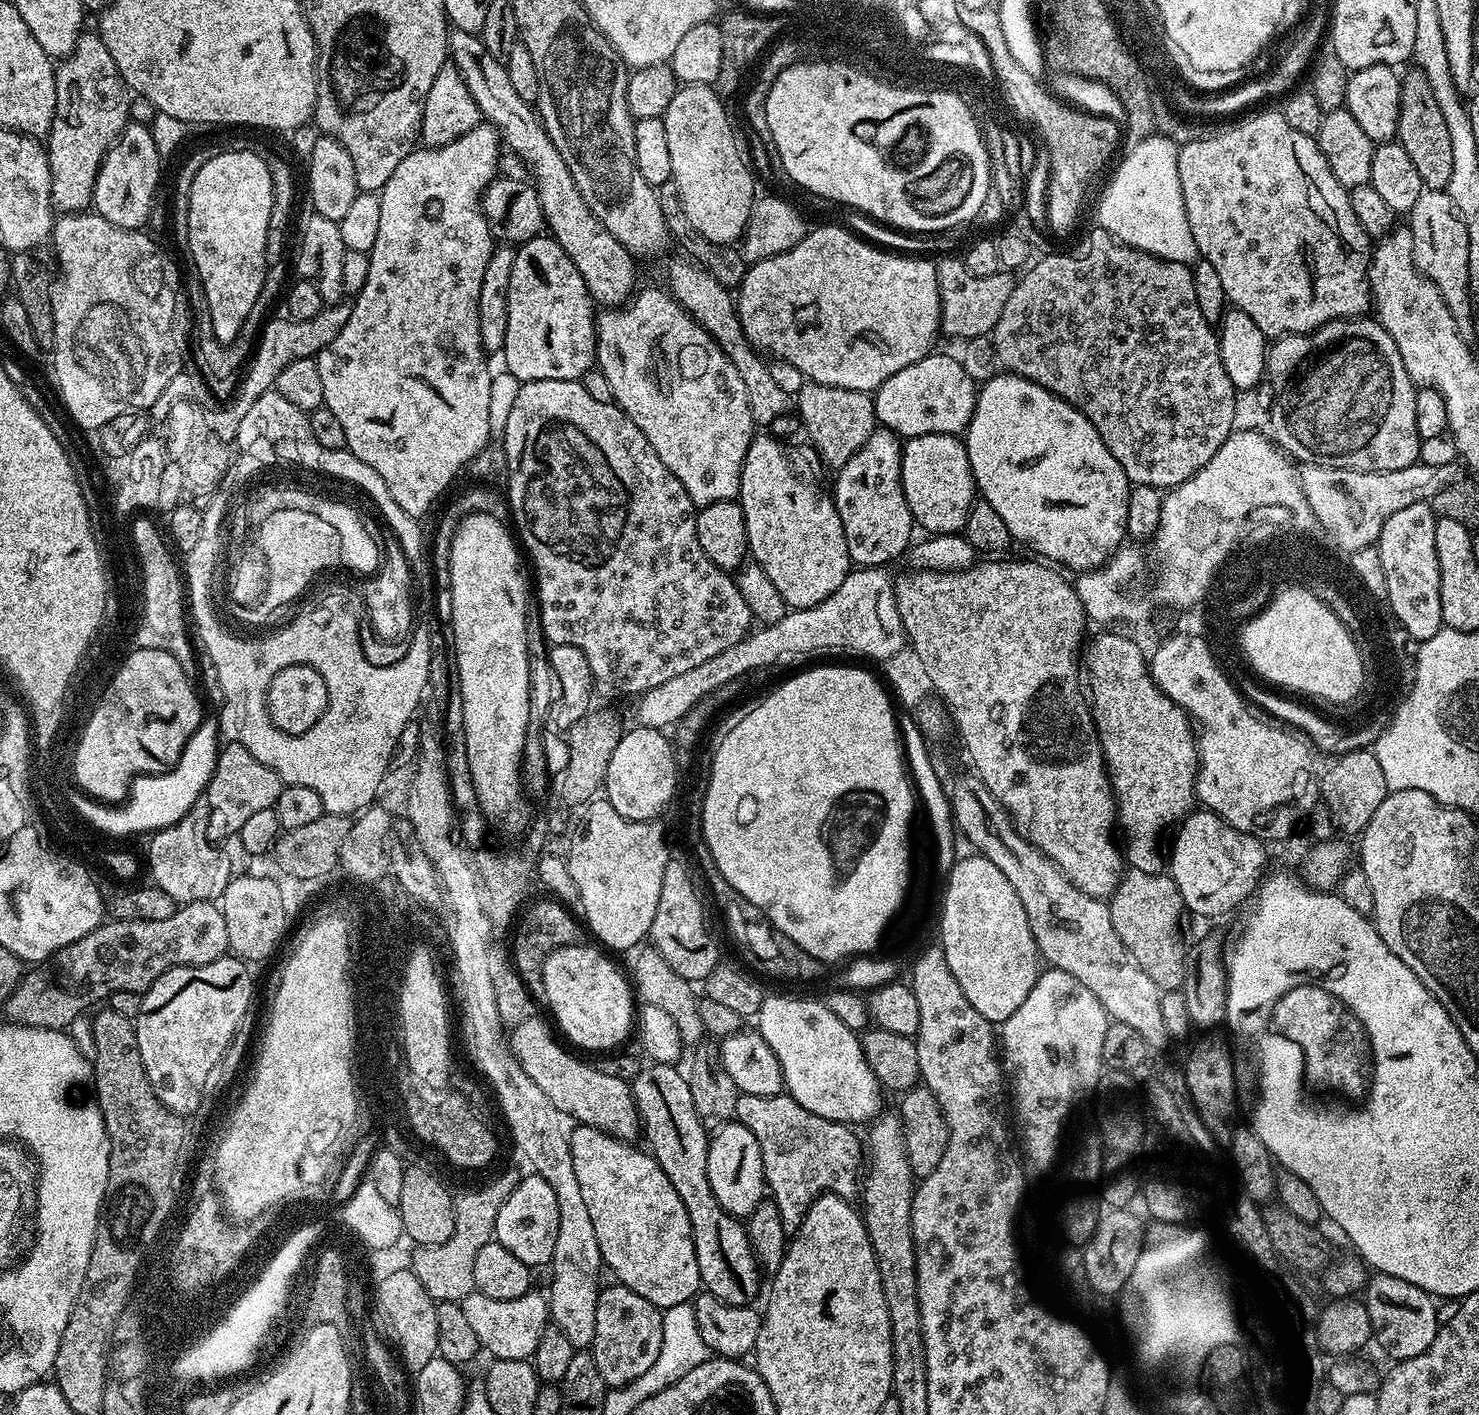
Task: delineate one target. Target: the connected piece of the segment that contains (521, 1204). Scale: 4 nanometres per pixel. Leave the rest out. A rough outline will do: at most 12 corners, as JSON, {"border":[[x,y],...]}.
{"border":[[540,1175],[502,1202],[494,1240],[529,1266],[547,1265],[558,1203]]}

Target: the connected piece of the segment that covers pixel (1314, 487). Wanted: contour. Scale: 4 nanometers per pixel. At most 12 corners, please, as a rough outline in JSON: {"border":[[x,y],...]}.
{"border":[[1454,462],[1370,472],[1305,464],[1342,552],[1459,479]]}

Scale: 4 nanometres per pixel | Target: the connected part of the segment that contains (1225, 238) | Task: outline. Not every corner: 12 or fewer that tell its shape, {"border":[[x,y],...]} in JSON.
{"border":[[1279,111],[1179,145],[1197,253],[1266,338],[1372,304],[1370,238]]}

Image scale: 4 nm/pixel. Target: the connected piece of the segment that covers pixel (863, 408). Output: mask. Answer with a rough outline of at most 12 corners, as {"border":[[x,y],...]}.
{"border":[[805,382],[794,397],[831,470],[878,428],[867,392]]}

